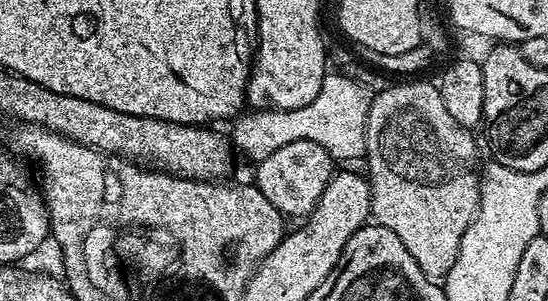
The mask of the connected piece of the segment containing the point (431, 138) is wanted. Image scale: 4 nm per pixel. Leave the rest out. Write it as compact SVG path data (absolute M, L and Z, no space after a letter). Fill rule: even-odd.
M404 80L401 81L404 82L401 86L388 86L377 98L375 95L368 103L368 119L364 122L364 149L366 159L368 158L366 177L372 188L371 217L374 219L375 225L390 228L390 232L394 232L394 236L398 236L398 240L402 240L402 244L406 244L406 252L410 252L410 256L414 256L418 268L422 268L422 272L426 272L428 278L443 280L450 272L450 268L454 268L454 260L458 260L462 236L468 225L472 223L476 209L480 207L481 175L478 173L478 166L476 170L476 142L472 139L473 131L469 127L458 124L458 120L454 120L454 116L450 116L446 104L442 104L439 85L432 83L431 86L428 82L414 81L418 80Z

